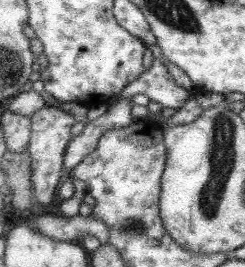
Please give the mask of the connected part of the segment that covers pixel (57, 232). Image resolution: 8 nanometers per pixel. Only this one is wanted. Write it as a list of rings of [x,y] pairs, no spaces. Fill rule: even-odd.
[[[91,213],[88,216],[73,217],[33,216],[28,221],[39,234],[43,233],[53,240],[71,242],[75,238],[89,234],[97,238],[99,245],[105,245],[108,242],[106,224],[91,216]]]

